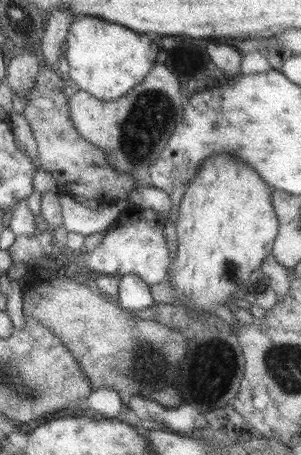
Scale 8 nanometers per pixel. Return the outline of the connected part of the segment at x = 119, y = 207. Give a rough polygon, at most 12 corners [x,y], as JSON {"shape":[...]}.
{"shape":[[61,194],[62,224],[88,236],[107,230],[127,208],[126,198],[99,212]]}

